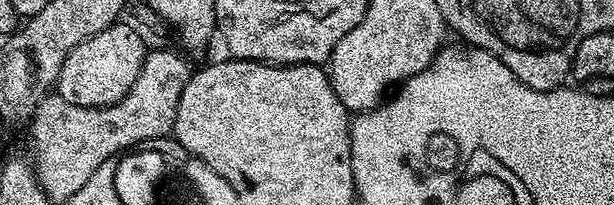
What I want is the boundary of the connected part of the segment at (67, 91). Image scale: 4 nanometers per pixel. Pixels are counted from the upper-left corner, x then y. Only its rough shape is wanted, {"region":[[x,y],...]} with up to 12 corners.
{"region":[[103,28],[71,48],[55,87],[67,104],[110,106],[139,80],[139,31]]}

